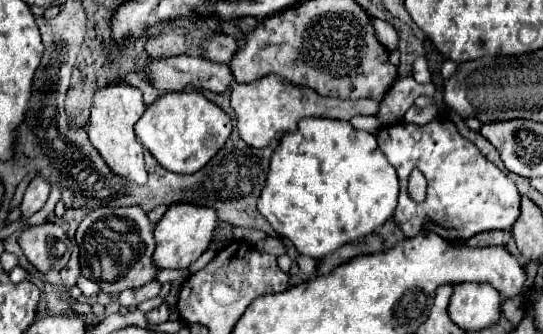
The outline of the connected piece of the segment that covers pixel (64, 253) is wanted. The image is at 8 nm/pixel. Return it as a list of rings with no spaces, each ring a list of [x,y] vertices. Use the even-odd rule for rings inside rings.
[[[55,222],[31,226],[21,232],[19,246],[37,272],[47,274],[53,268],[65,268],[71,256],[71,242],[65,228]]]

